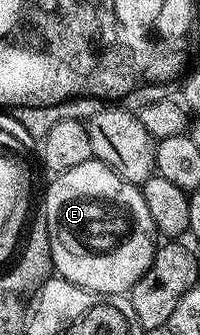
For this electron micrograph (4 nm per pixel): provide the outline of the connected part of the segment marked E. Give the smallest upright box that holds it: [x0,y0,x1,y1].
[43,160,159,294]

